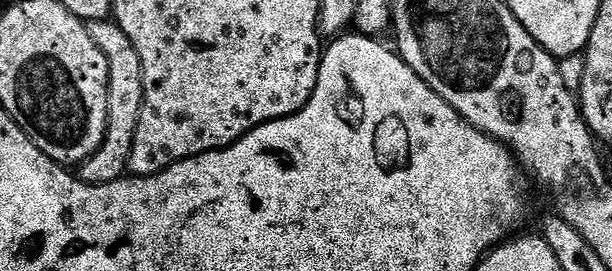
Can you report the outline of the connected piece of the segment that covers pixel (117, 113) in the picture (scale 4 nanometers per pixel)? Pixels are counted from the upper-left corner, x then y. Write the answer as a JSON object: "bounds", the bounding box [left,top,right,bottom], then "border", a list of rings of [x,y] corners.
{"bounds":[78,18,142,185],"border":[[[111,18],[94,21],[88,24],[90,37],[94,37],[94,45],[106,53],[108,66],[108,128],[104,134],[102,145],[90,157],[86,157],[78,165],[78,178],[90,185],[110,185],[110,181],[118,181],[129,174],[128,162],[130,149],[134,149],[134,133],[138,133],[138,117],[142,117],[142,61],[138,57],[138,49],[134,49],[134,41],[122,33],[122,29]]]}

